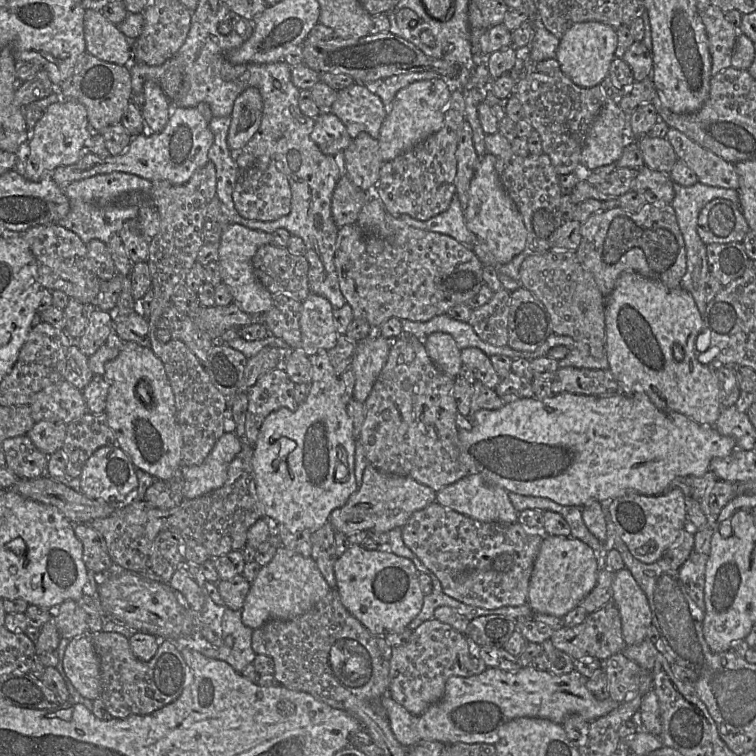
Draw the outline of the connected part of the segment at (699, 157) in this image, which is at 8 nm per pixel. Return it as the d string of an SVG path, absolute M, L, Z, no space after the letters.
M670 128L666 139L678 158L696 173L699 182L709 186L738 189L739 176L733 163L697 144L677 129Z

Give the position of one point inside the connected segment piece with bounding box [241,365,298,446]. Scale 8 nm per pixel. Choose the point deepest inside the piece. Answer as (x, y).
(274, 390)

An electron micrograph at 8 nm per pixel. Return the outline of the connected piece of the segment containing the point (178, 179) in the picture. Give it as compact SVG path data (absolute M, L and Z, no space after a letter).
M174 107L167 126L162 132L150 134L145 126L145 133L133 137L130 145L123 153L116 156L99 157L84 152L76 163L57 167L52 173L52 178L62 189L73 181L112 172L124 172L149 181L166 180L172 184L181 185L209 162L208 150L212 143L213 133L209 123L197 108Z

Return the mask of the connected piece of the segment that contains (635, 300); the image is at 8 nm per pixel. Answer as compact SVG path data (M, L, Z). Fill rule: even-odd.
M634 272L624 273L605 300L605 357L623 394L647 394L663 412L682 414L700 424L715 426L722 409L718 378L714 367L697 359L696 339L703 328L703 316L687 290L681 286L670 288L658 280ZM675 345L683 349L681 360L673 356Z

